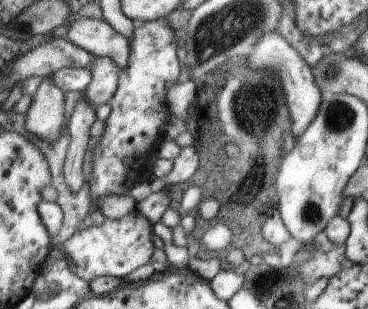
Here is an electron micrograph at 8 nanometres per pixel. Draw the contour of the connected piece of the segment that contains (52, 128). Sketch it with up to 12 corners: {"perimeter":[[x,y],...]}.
{"perimeter":[[44,78],[26,129],[53,142],[64,123],[64,92]]}

